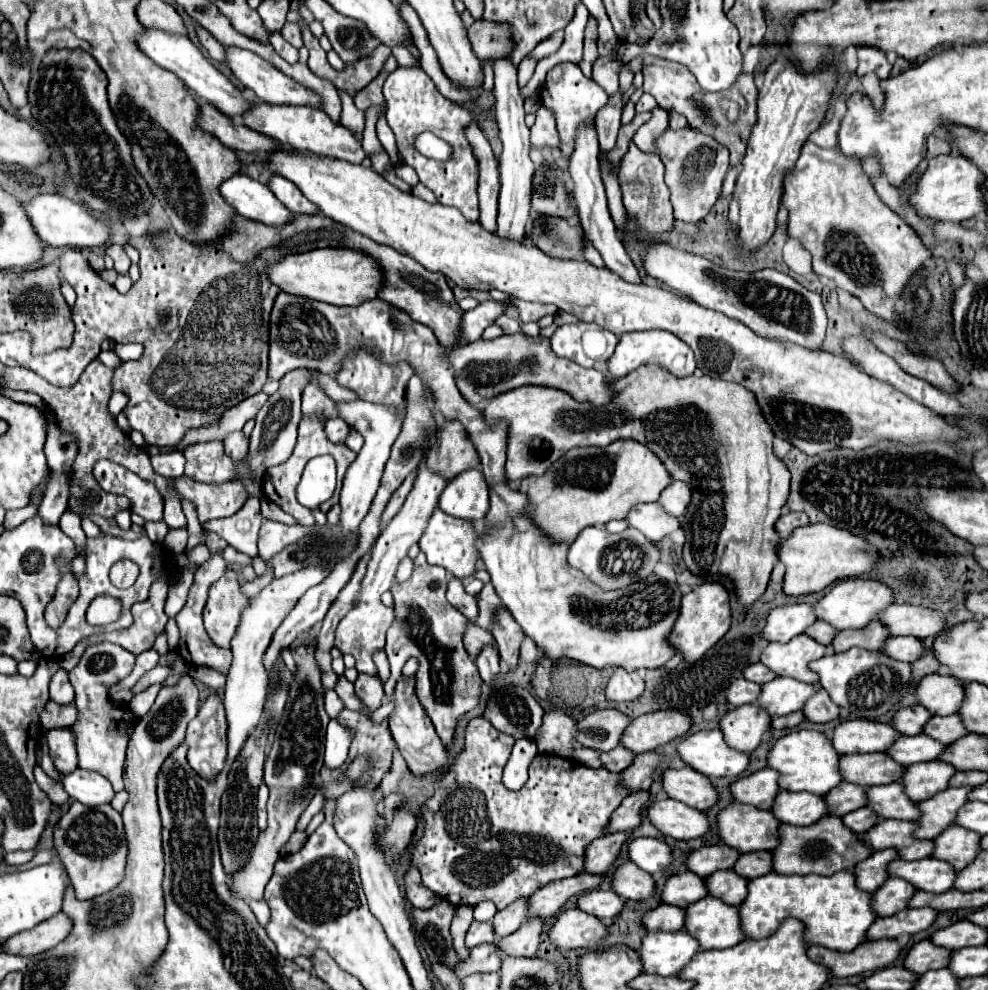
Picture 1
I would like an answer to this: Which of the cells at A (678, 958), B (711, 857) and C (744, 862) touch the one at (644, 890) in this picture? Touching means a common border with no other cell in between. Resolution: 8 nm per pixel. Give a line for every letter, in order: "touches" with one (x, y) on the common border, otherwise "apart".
A: apart
B: apart
C: apart

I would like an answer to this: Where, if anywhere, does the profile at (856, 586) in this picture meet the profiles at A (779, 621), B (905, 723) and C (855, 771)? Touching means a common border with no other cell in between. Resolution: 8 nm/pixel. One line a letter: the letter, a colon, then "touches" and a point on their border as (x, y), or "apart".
A: touches (812, 613)
B: apart
C: apart

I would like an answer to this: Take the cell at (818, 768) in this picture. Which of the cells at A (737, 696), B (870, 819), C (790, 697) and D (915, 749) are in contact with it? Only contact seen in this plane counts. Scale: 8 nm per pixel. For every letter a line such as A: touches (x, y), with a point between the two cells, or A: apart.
A: apart
B: apart
C: apart
D: apart

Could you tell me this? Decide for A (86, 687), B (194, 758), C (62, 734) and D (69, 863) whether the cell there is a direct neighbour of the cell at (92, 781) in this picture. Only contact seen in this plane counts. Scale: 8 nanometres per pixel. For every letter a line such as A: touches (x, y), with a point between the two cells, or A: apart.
A: touches (101, 775)
B: apart
C: touches (69, 772)
D: touches (90, 805)

